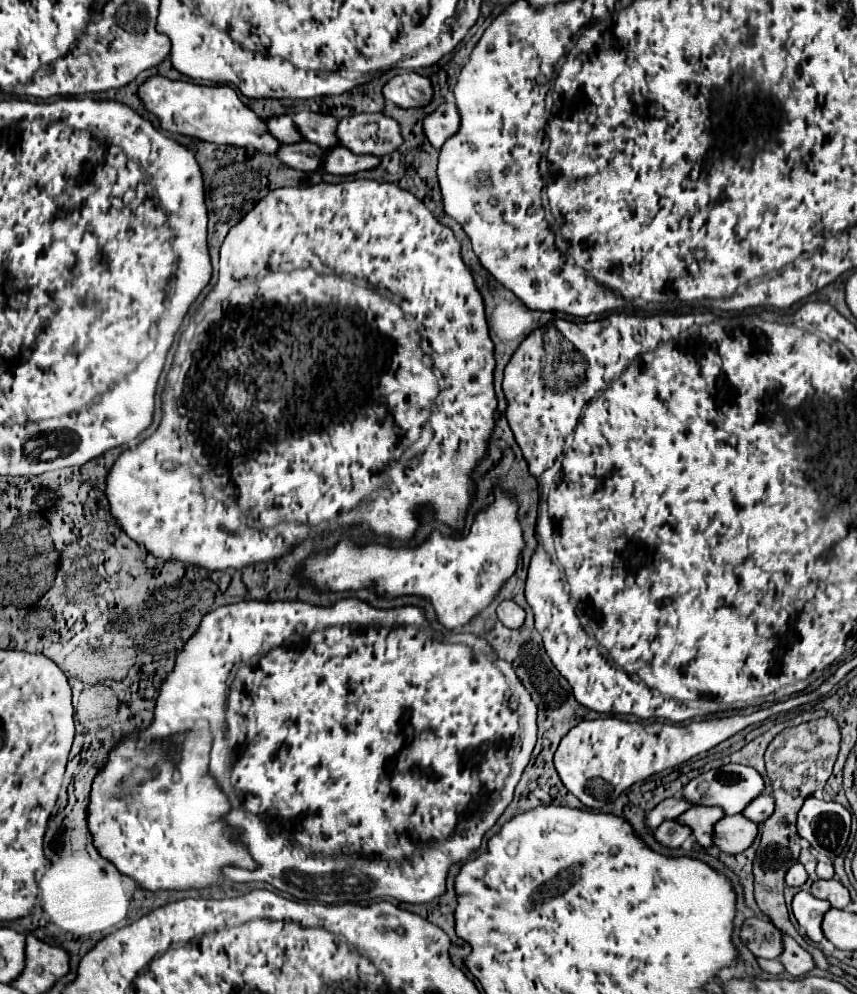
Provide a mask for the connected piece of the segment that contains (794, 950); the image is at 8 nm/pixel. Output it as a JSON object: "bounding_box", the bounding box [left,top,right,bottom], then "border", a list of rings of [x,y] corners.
{"bounding_box":[780,935,816,977],"border":[[[784,935],[784,953],[780,955],[780,961],[782,965],[786,967],[786,971],[792,975],[792,977],[802,977],[806,973],[810,973],[816,963],[812,959],[812,955],[808,951],[804,951],[792,937]]]}

